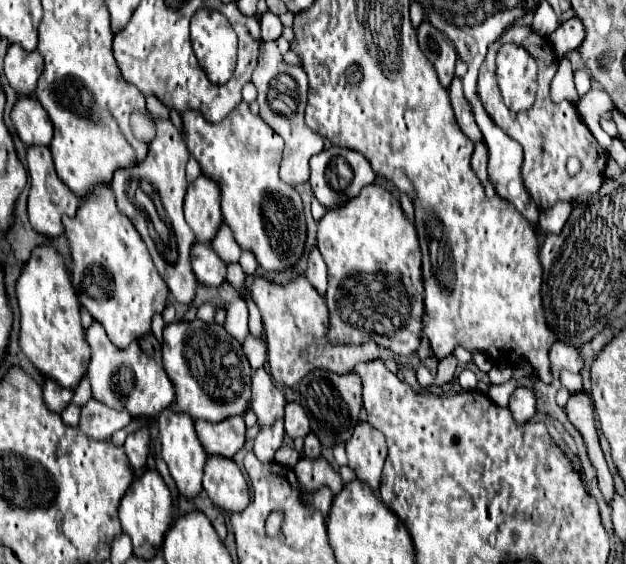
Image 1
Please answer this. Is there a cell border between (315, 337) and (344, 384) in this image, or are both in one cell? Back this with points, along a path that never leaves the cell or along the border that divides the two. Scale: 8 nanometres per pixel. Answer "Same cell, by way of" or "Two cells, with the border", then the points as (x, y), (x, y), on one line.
Two cells, with the border (296, 388), (301, 379), (309, 371), (316, 368), (328, 369), (333, 373), (341, 375), (354, 371)

